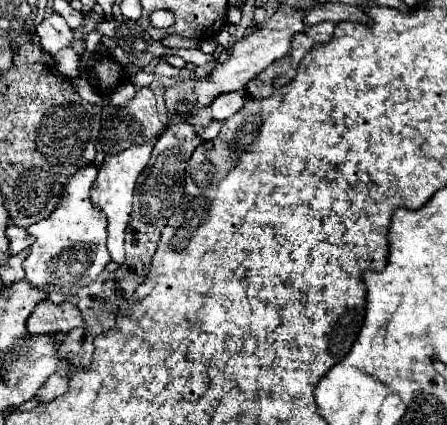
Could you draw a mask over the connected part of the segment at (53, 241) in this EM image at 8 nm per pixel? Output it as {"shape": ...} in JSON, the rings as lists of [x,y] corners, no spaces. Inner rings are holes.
{"shape":[[[81,166],[69,176],[67,184],[59,194],[59,204],[49,218],[29,226],[29,234],[35,236],[31,252],[23,262],[27,280],[33,286],[51,286],[55,282],[65,282],[65,298],[75,298],[77,290],[89,286],[103,268],[111,262],[107,252],[107,218],[99,206],[91,202],[89,190],[97,178],[97,166]]]}

